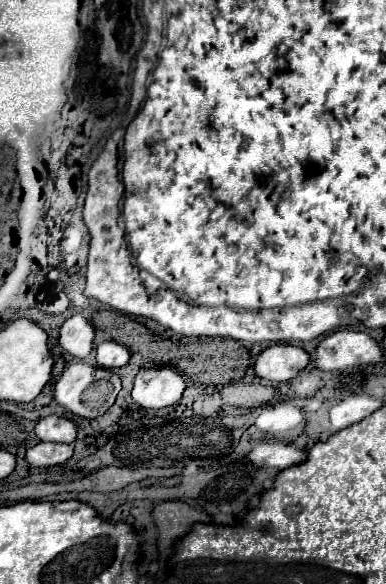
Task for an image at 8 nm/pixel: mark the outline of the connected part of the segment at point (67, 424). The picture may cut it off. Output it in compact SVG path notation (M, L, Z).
M61 416L41 418L35 426L35 432L43 442L61 442L61 444L73 444L77 436L75 424Z

